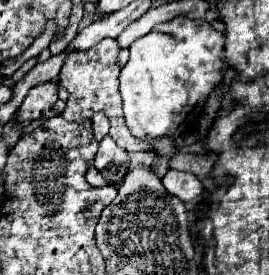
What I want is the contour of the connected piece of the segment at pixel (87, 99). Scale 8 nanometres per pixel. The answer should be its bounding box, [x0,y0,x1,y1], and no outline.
[59,38,149,152]

